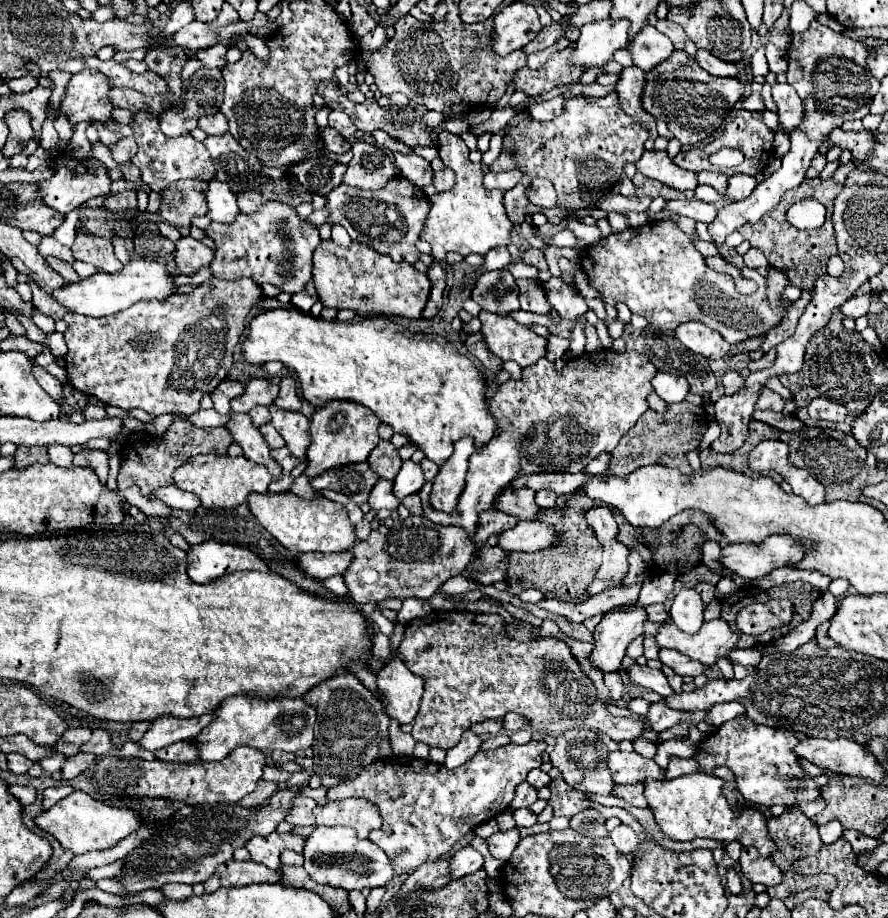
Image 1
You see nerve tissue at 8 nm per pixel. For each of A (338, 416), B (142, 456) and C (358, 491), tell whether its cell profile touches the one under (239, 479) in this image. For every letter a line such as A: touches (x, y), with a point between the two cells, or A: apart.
A: apart
B: touches (193, 458)
C: apart

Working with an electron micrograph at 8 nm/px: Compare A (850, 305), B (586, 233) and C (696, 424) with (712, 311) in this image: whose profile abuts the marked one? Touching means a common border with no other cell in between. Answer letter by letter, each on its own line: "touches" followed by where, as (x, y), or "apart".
A: apart
B: touches (593, 245)
C: apart

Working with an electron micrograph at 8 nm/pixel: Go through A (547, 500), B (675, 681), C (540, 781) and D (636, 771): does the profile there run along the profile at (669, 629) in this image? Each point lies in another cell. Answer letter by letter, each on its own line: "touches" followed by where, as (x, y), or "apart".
A: apart
B: apart
C: apart
D: apart

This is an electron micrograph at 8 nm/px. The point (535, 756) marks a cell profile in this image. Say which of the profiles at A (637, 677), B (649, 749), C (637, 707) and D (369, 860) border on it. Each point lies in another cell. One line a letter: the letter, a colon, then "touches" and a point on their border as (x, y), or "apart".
A: apart
B: apart
C: apart
D: touches (384, 852)

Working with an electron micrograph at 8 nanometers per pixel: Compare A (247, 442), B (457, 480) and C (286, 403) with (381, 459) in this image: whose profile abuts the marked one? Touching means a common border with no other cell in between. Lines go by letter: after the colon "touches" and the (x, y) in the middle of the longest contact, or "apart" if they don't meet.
A: apart
B: apart
C: apart

